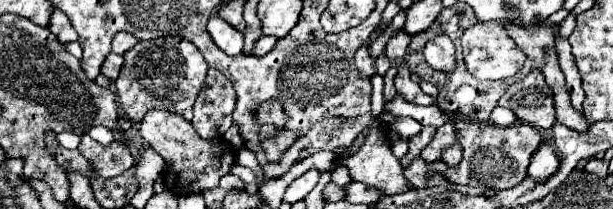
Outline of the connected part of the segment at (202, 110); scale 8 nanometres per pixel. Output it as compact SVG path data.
M210 68L206 82L194 102L192 126L196 132L206 140L222 138L222 134L232 126L234 102L236 94L232 82L222 72Z

